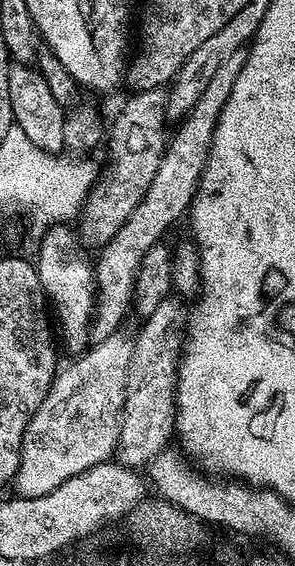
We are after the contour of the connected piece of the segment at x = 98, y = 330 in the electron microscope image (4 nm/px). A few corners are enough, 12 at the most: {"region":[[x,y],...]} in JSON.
{"region":[[232,51],[177,122],[152,187],[97,250],[91,342],[123,328],[136,271],[183,220],[244,71]]}

